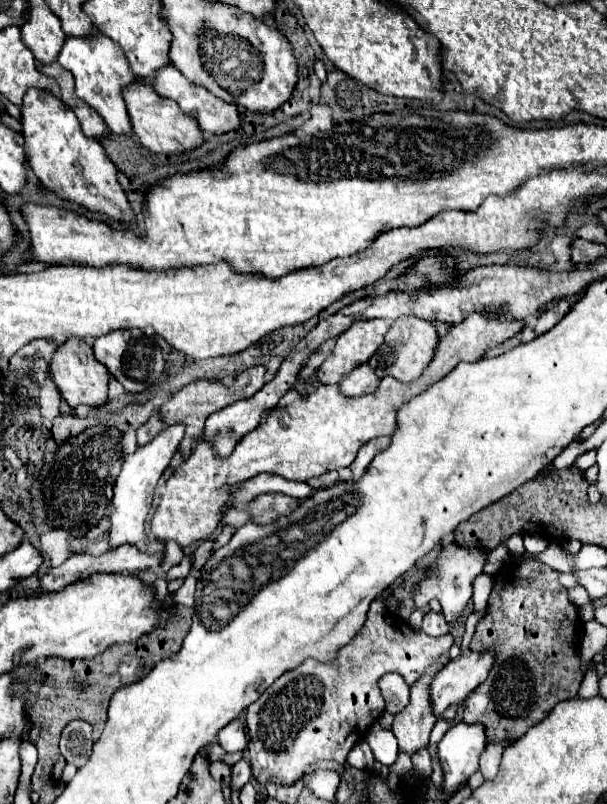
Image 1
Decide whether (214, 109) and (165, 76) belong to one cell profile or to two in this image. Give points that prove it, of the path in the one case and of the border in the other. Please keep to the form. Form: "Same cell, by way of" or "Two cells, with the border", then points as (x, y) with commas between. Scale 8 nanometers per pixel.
Same cell, by way of (188, 96)

